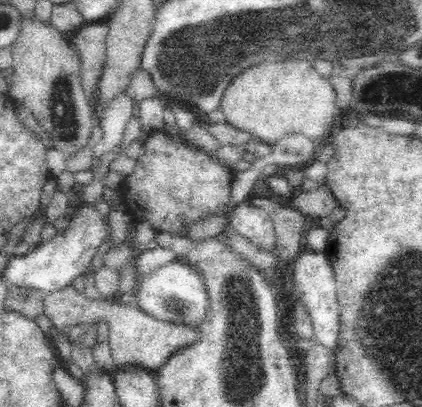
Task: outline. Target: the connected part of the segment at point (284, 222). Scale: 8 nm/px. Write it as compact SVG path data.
M246 196L244 204L264 209L269 215L275 229L275 250L278 252L278 260L294 263L298 255L299 246L312 227L311 216L298 209L281 207L266 198Z

